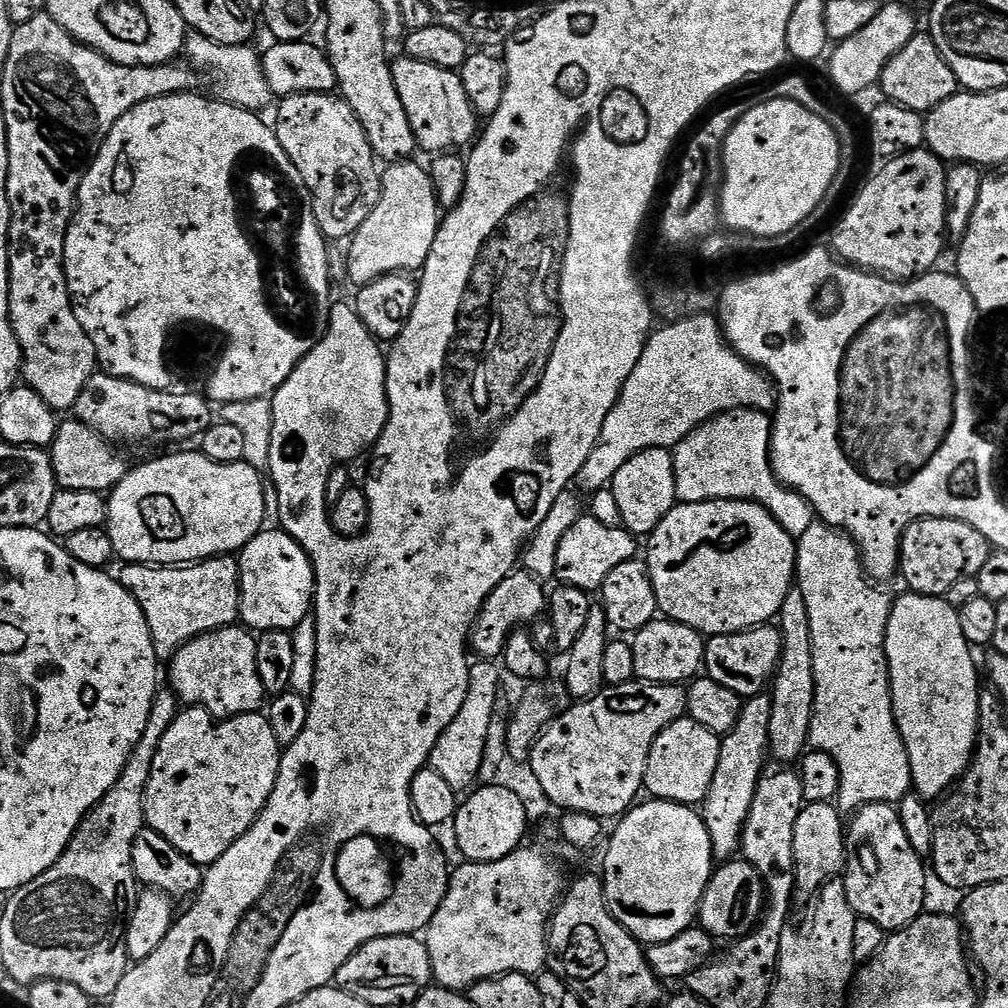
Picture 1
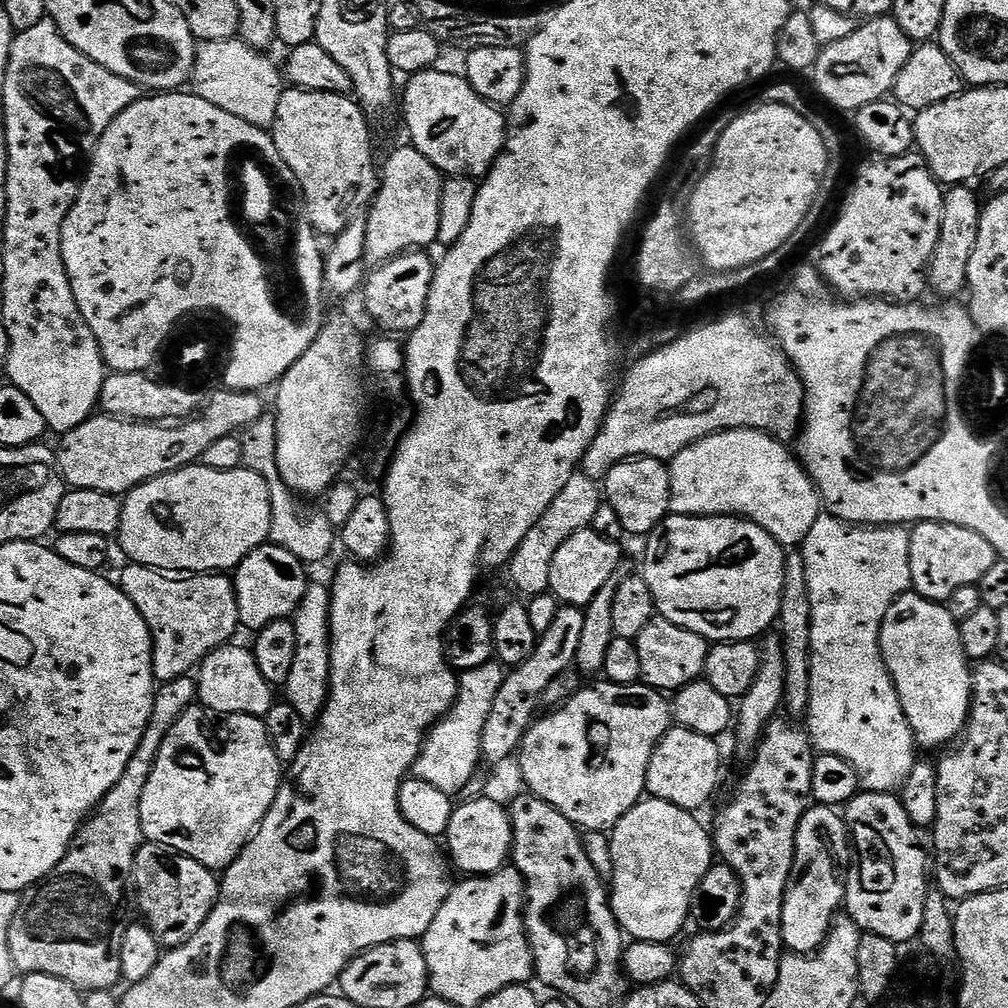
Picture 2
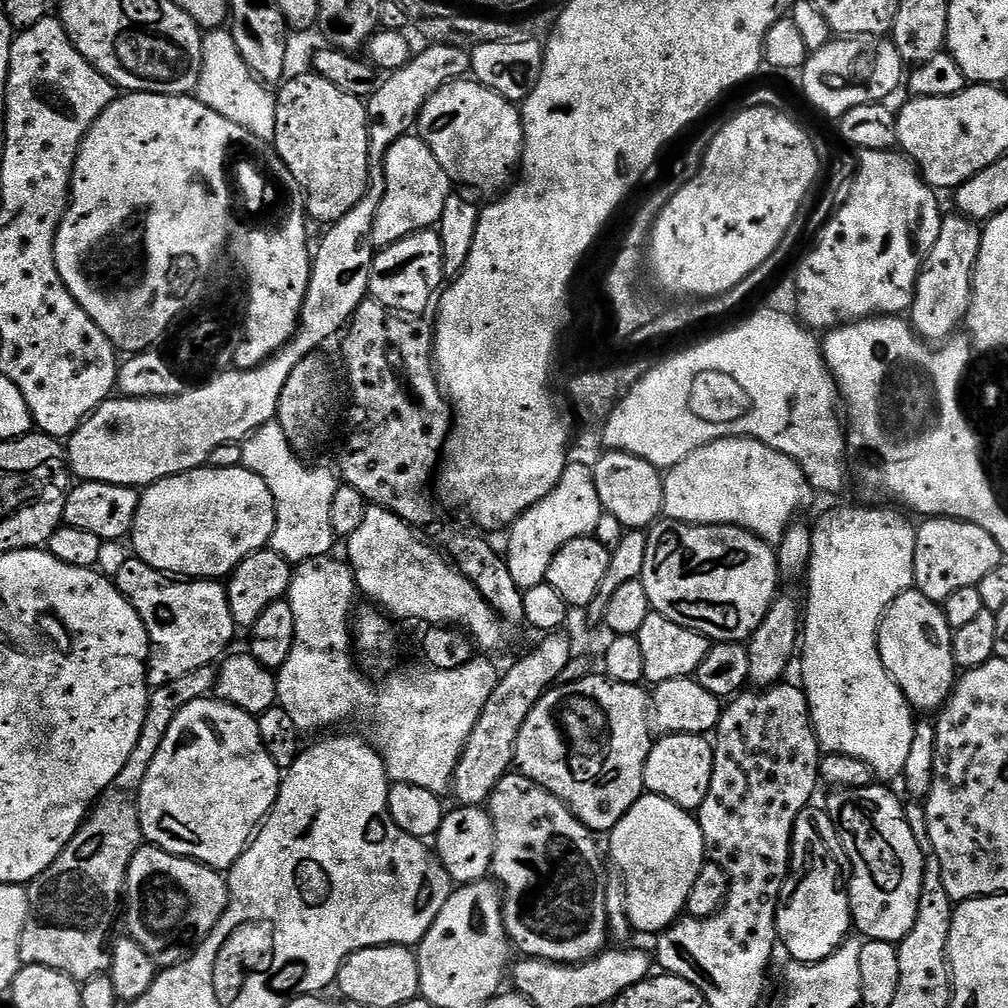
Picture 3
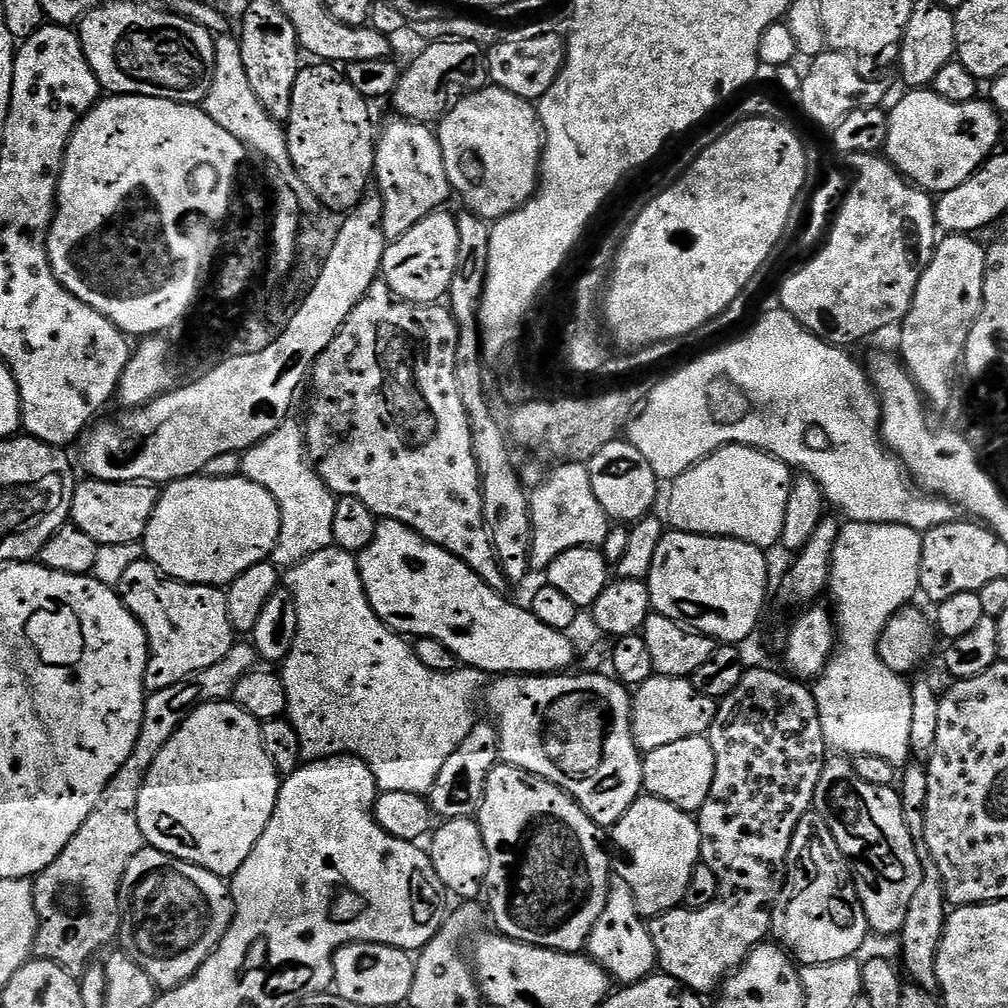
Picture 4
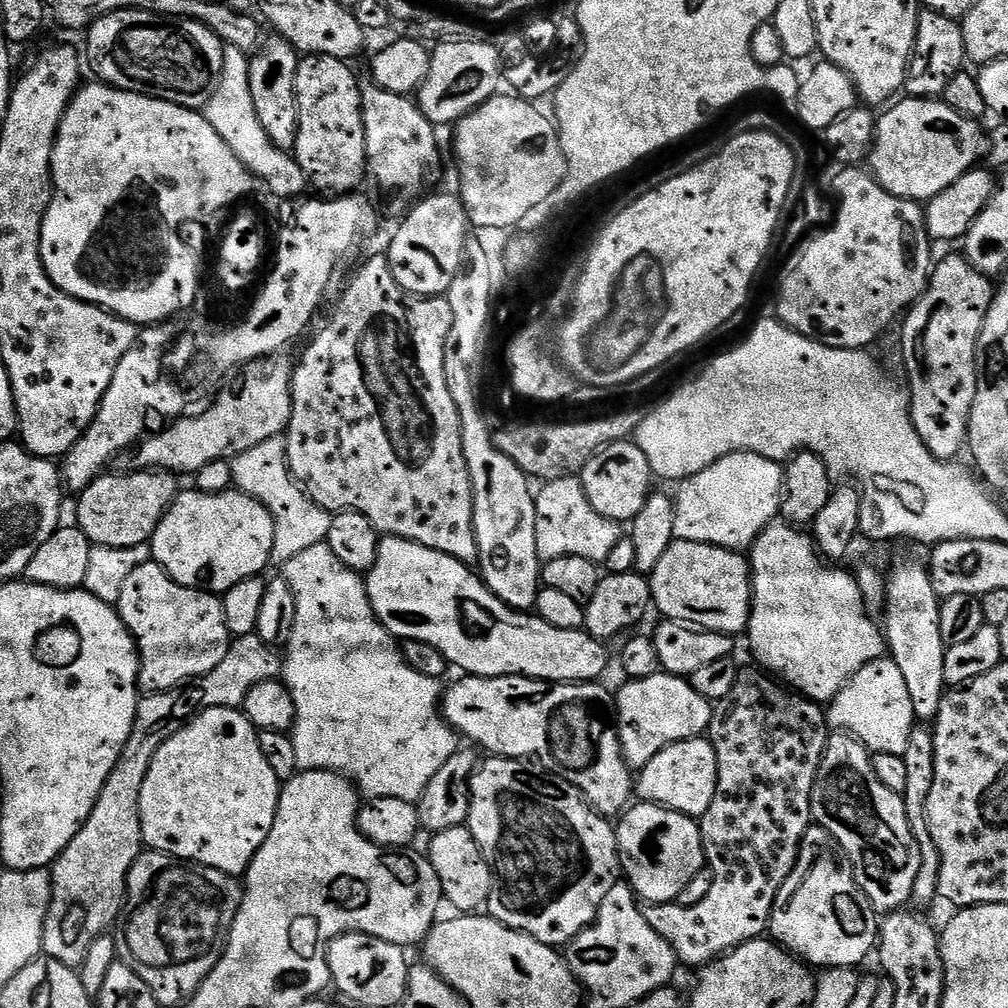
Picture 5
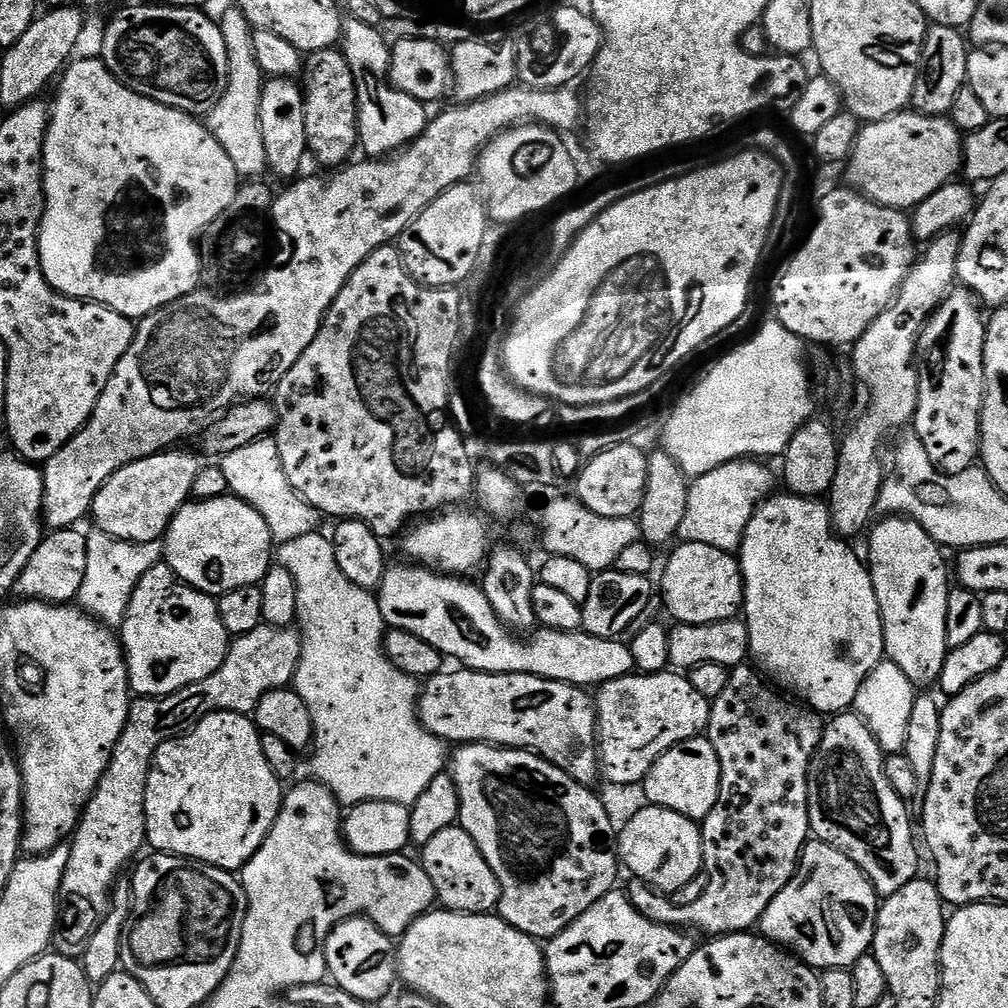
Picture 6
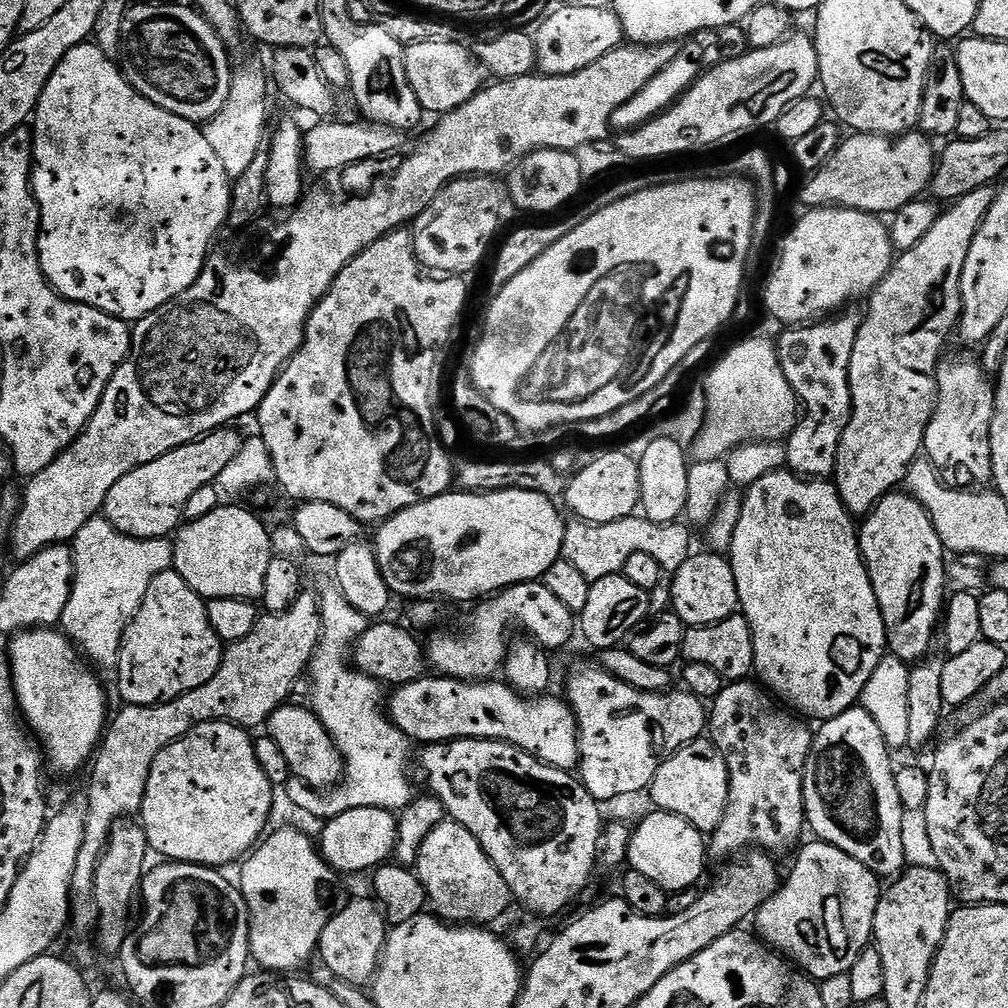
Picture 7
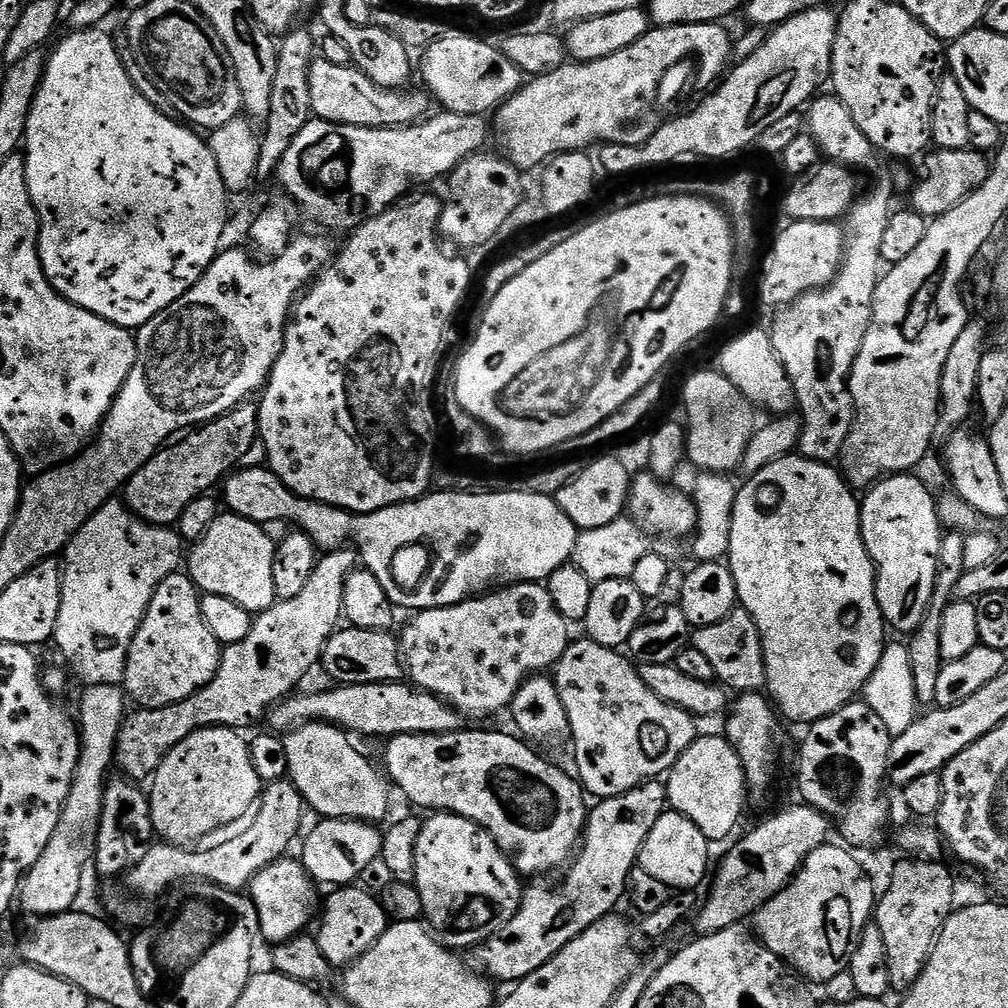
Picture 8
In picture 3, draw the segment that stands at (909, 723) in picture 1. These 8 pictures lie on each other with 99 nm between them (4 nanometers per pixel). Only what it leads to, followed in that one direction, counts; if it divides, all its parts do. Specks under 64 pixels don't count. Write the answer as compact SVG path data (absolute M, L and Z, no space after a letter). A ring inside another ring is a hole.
M915 588L908 589L899 595L888 607L879 626L879 656L887 672L895 678L897 686L902 690L908 703L915 711L933 710L942 708L955 687L958 674L956 663L953 660L953 629L946 622L943 607Z

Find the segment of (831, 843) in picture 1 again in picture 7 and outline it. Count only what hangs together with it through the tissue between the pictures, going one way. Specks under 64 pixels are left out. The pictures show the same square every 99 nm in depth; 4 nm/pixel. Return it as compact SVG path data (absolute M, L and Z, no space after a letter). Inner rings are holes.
M805 843L795 853L796 865L793 866L792 873L786 876L777 887L776 893L755 913L754 921L760 927L759 935L779 955L819 982L843 972L847 973L854 966L854 962L858 962L858 954L862 954L869 947L873 939L874 914L878 910L882 884L876 873L862 866L862 862L850 858L850 854L835 848L833 844L811 843Z

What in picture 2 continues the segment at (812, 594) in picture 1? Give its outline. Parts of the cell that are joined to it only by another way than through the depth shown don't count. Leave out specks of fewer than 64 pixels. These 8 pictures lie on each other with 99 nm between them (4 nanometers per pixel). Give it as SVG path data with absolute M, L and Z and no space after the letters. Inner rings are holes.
M822 514L814 522L810 534L806 534L802 545L804 561L806 562L806 586L810 590L810 646L812 647L812 661L810 662L810 702L806 713L806 731L808 739L811 740L813 749L820 754L834 754L850 766L860 779L860 786L866 792L895 793L906 782L906 774L915 766L918 759L918 745L912 736L911 727L907 724L906 716L903 714L899 696L895 690L895 682L888 673L884 664L883 655L880 652L880 627L886 618L891 604L900 595L909 591L912 586L910 578L910 532L904 526L861 526L859 524L847 524L844 520L837 520L831 514Z

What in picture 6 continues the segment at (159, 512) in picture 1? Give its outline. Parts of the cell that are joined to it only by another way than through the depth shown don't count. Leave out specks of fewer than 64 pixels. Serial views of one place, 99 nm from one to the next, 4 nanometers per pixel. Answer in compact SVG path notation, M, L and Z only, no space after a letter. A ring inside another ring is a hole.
M231 494L209 500L193 499L182 505L164 533L162 543L163 559L172 567L176 577L213 598L224 596L242 586L259 585L274 563L274 541L270 526L266 526L266 518L262 518L254 506Z

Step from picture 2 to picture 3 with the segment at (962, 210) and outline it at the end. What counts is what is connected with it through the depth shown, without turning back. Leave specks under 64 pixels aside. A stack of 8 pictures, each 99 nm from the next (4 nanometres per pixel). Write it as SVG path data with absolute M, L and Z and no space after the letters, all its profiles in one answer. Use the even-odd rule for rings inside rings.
M945 215L940 221L938 242L934 242L934 250L930 250L928 259L924 261L924 269L916 283L916 297L910 309L910 323L925 342L933 342L932 340L944 342L957 335L959 328L956 327L959 324L961 327L965 323L968 307L972 305L972 282L976 278L982 228L977 221L969 220L967 216L951 215Z

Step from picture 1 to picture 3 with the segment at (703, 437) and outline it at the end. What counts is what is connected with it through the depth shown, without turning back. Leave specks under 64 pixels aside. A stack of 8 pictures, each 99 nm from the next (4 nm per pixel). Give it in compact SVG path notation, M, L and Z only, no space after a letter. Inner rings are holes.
M732 436L728 440L715 440L706 446L702 446L698 450L694 450L694 454L690 454L682 462L678 462L672 468L667 469L666 475L664 476L663 515L669 520L677 520L683 524L729 524L735 528L744 528L758 538L762 538L768 544L776 546L779 545L780 540L786 534L788 527L799 517L796 515L799 514L800 508L807 506L808 499L810 499L811 496L814 496L813 486L794 458L790 458L786 454L782 454L778 450L766 446L762 442L751 440L749 436Z

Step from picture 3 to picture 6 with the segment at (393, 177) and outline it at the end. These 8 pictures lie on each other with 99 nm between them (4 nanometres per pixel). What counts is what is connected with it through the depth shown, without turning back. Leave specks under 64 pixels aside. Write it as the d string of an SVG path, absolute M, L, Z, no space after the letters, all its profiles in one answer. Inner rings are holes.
M348 18L342 24L342 51L350 70L354 74L356 83L356 127L358 129L358 144L363 155L368 158L383 158L393 152L400 151L401 148L417 140L424 132L424 127L428 125L430 112L425 105L421 104L410 94L398 90L388 81L388 67L392 50L389 41L383 31L377 26L367 25L353 18Z

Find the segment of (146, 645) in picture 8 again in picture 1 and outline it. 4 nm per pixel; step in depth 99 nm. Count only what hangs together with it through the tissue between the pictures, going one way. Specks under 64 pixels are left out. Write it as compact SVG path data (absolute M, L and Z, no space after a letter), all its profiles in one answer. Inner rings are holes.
M235 555L213 556L211 560L201 560L183 566L125 563L123 567L124 569L118 572L118 579L120 584L131 592L138 606L142 606L142 614L146 614L157 661L171 661L178 649L189 644L194 638L237 623L240 614L240 561Z

